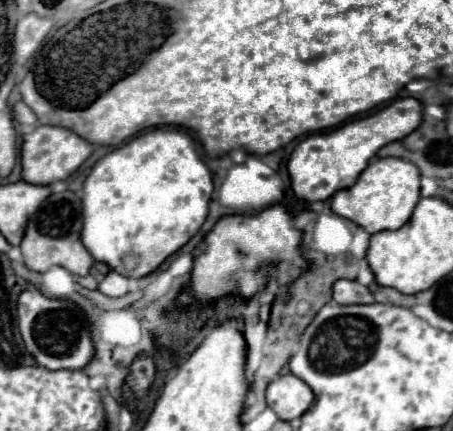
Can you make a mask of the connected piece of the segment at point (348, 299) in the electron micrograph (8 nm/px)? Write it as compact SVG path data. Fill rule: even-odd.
M337 280L333 286L333 300L337 304L371 304L373 294L357 280Z

